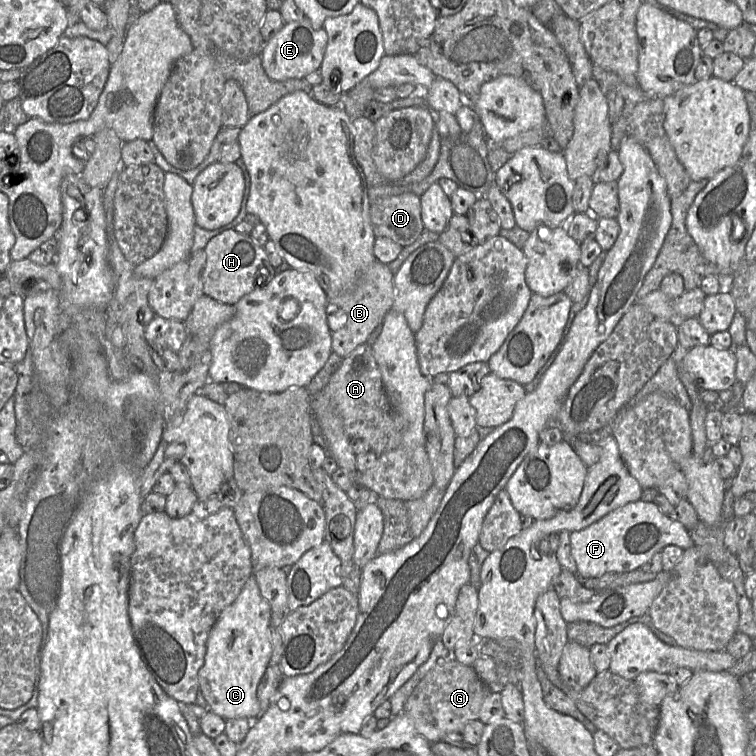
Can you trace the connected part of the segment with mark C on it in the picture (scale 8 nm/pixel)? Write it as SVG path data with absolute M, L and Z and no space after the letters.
M251 575L236 600L224 609L210 631L205 662L198 673L199 690L207 700L210 711L224 719L245 717L254 720L261 716L257 688L272 654L271 614L269 603L261 595L254 575Z

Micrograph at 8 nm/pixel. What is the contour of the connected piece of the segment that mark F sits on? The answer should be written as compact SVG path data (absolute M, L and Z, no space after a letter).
M640 500L627 503L587 528L570 534L571 553L577 575L586 578L636 570L668 545L686 550L695 544L690 532L681 523L671 520L653 502Z

